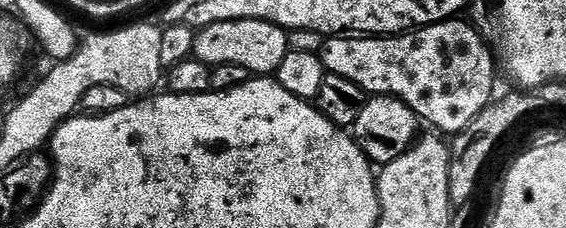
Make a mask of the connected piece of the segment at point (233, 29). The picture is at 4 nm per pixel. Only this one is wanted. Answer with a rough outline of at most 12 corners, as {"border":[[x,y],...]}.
{"border":[[225,20],[195,35],[193,55],[274,74],[287,33],[268,20]]}

